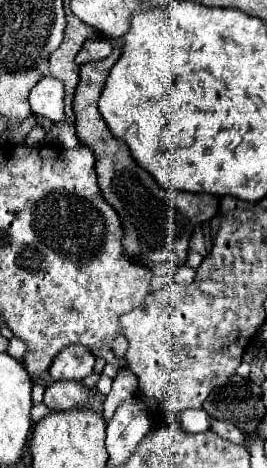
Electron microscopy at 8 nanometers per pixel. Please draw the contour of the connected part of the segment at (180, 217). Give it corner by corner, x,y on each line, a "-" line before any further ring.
120,45
114,47
112,55
108,59
86,63
80,67
80,83
76,87
74,95
74,113
76,113
76,135
84,147
90,147
96,157
96,173
98,173
98,187
102,191
102,197
106,203
110,203
116,213
120,215
124,237
122,247
126,255
140,263
142,267
156,267
160,263
182,263
188,257
188,239
196,225
202,223
202,219
212,219
218,213
218,199
214,195
196,195
196,193
184,193
160,187
156,179
136,165
136,161
130,155
130,149
124,141
118,141
106,127
106,121
102,119
98,111
98,99
102,95
102,87
108,79
110,69
118,61
122,49

